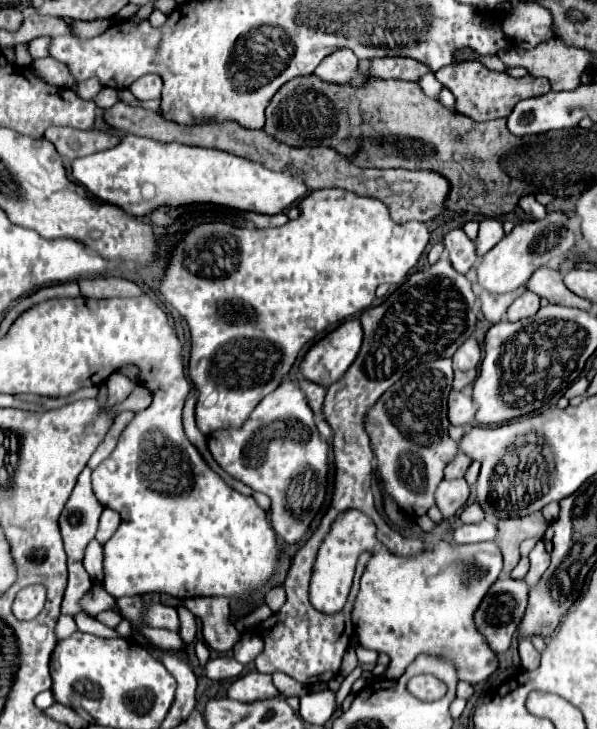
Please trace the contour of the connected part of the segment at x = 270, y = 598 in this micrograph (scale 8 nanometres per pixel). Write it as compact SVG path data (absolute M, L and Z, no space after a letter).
M281 585L273 587L273 589L267 591L267 595L265 595L265 603L271 607L273 613L277 613L277 611L281 609L281 605L285 603L285 599L287 599L287 595L285 595L285 589L283 589Z

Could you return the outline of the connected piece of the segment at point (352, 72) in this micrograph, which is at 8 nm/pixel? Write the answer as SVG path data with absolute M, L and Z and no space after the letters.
M337 49L335 53L327 55L319 67L315 69L315 75L319 75L325 81L331 83L345 83L351 81L355 85L363 83L363 79L359 79L357 75L357 55L351 49Z

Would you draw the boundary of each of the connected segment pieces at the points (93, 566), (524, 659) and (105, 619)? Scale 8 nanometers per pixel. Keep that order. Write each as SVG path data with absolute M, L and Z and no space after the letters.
M93 539L87 549L85 549L85 557L83 557L83 565L87 569L87 573L91 575L93 583L103 583L103 547L97 539Z
M519 639L519 655L521 655L521 669L531 671L539 667L539 651L533 647L533 643L529 643L527 639Z
M107 610L107 611L103 611L103 612L99 613L96 616L96 619L111 628L116 628L116 626L122 620L120 615L112 610Z

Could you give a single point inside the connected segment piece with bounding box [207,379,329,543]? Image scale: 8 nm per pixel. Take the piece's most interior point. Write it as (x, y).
(278, 451)

